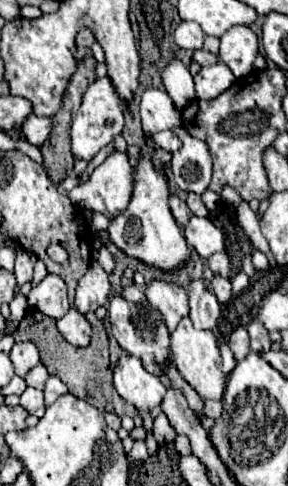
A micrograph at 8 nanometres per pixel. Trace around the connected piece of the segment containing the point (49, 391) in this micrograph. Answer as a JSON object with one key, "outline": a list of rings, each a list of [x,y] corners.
{"outline":[[[50,375],[48,377],[48,381],[46,381],[46,387],[44,387],[44,397],[46,397],[46,405],[52,405],[60,395],[66,395],[68,393],[68,389],[66,389],[66,385],[58,379],[58,377],[54,377],[54,375]]]}

